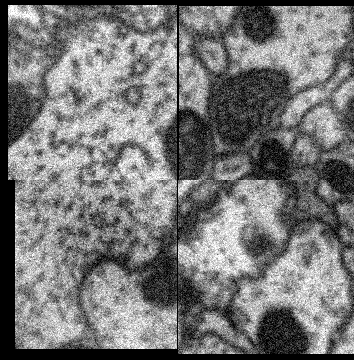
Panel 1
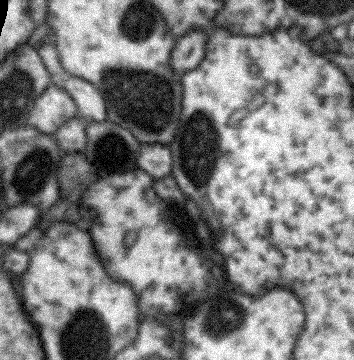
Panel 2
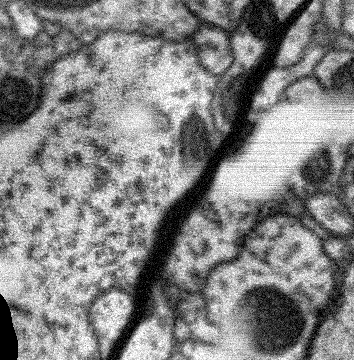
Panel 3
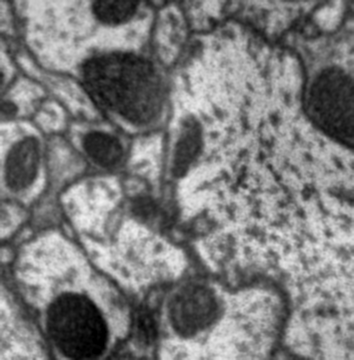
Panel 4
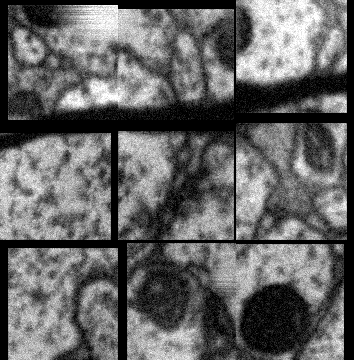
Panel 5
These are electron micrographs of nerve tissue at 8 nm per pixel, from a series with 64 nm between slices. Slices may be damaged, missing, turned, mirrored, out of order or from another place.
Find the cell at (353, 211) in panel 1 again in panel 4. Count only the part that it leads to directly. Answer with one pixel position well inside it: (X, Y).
(5, 218)

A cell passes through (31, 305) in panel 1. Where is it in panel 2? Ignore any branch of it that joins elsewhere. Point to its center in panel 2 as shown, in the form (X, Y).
(296, 193)

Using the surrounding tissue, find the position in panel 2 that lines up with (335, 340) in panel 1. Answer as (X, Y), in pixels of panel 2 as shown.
(38, 338)

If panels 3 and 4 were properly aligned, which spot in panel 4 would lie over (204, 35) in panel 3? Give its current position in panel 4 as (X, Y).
(178, 19)

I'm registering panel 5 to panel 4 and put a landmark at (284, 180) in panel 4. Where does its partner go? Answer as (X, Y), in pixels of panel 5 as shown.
(52, 170)

